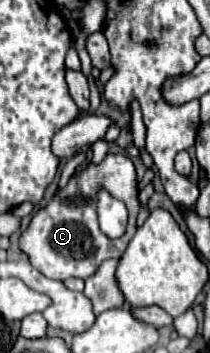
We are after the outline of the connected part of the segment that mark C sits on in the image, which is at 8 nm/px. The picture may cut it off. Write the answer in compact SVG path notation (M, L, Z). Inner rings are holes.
M107 154L99 166L89 164L85 172L81 172L79 176L71 176L69 184L61 188L49 200L49 204L33 216L29 228L21 236L21 250L29 256L31 264L39 272L43 272L47 278L65 280L65 278L77 276L85 280L97 272L103 260L121 258L121 254L125 252L129 240L133 238L137 230L137 214L141 210L141 202L137 194L139 194L137 174L135 174L135 166L131 158L125 154ZM101 186L105 186L113 198L119 198L121 202L125 202L129 210L129 226L119 240L109 240L99 230L97 190Z

